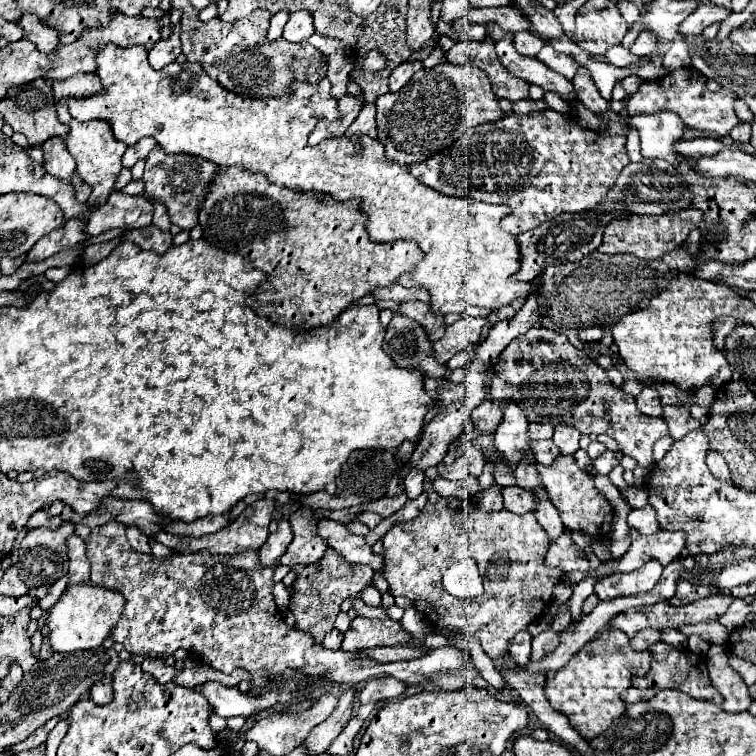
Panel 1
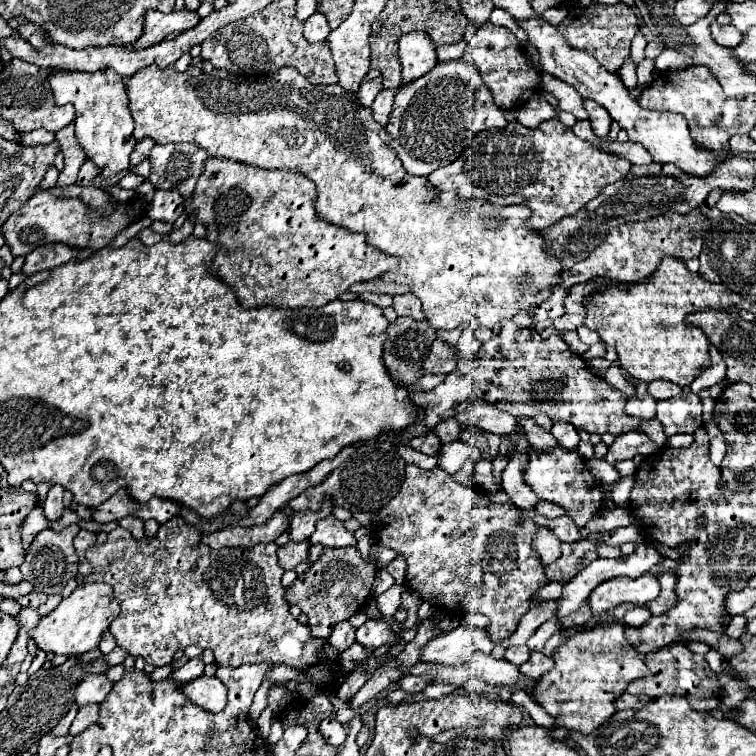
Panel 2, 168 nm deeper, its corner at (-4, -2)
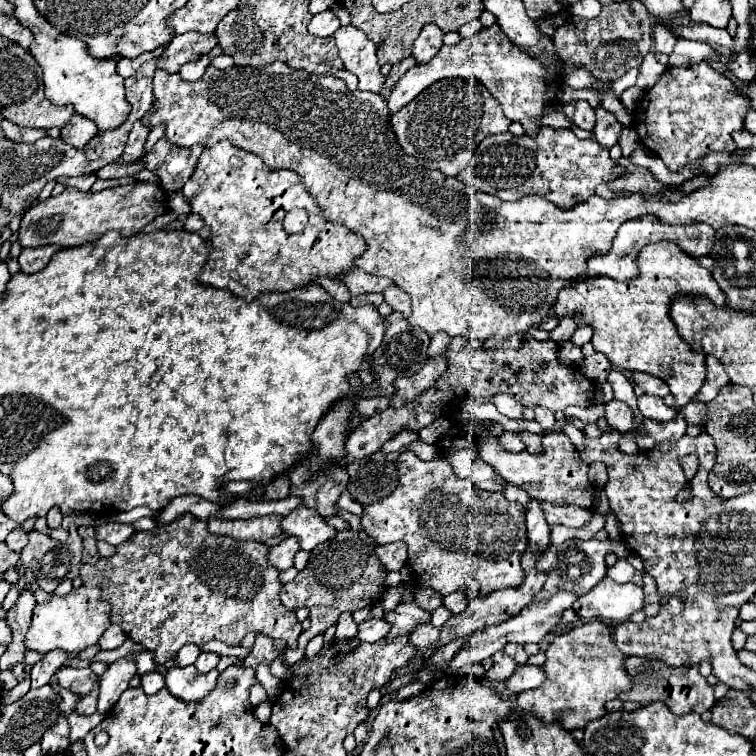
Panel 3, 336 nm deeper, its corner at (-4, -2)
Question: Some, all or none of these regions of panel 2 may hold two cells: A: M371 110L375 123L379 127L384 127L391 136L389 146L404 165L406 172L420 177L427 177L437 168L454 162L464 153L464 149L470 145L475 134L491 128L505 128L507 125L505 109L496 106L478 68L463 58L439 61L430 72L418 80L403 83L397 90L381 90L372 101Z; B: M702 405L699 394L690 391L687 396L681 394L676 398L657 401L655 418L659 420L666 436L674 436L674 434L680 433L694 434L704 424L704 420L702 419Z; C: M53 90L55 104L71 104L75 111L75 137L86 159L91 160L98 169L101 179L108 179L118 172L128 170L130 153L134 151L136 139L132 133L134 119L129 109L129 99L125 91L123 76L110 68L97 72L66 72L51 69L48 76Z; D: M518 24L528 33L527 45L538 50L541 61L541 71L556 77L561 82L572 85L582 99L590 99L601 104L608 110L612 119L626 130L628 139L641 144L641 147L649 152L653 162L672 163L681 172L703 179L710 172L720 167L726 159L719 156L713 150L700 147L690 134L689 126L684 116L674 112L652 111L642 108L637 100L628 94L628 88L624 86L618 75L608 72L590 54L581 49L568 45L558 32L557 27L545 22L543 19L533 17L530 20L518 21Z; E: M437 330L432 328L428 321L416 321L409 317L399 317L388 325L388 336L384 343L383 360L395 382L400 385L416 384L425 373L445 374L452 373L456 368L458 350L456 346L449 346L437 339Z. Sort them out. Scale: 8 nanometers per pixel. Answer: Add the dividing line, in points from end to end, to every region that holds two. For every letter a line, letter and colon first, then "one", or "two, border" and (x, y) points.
A: two, border (397, 90), (393, 95), (391, 110), (384, 127)
B: one
C: one
D: one
E: two, border (437, 339), (431, 344), (429, 352), (423, 360), (422, 368), (425, 372)

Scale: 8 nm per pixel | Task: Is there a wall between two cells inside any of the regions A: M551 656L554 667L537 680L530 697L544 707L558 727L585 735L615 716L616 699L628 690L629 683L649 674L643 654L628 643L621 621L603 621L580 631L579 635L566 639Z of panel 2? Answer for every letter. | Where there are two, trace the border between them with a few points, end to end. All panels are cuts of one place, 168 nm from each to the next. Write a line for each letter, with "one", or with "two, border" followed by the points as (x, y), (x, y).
A: one

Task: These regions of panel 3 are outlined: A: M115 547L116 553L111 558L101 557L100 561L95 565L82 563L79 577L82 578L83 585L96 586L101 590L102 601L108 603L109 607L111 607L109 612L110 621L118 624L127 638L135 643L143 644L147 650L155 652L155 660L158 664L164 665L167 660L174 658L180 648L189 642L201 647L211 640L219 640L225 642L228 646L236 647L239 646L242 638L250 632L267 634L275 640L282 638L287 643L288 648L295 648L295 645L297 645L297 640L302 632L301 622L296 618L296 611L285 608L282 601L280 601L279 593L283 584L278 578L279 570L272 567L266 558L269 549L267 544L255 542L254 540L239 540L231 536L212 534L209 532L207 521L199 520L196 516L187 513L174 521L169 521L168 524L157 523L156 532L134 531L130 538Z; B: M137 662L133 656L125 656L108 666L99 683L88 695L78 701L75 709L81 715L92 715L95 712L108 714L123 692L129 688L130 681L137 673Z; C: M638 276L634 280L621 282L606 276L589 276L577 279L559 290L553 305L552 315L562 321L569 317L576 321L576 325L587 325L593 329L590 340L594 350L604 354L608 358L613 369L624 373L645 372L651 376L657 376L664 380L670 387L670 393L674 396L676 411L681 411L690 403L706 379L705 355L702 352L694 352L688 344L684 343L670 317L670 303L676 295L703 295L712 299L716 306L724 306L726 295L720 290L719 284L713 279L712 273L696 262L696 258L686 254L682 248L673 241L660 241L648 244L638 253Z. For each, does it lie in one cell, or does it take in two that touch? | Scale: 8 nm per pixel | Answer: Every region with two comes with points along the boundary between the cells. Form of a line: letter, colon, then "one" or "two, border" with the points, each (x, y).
A: one
B: two, border (99, 683), (98, 697), (97, 711)
C: one

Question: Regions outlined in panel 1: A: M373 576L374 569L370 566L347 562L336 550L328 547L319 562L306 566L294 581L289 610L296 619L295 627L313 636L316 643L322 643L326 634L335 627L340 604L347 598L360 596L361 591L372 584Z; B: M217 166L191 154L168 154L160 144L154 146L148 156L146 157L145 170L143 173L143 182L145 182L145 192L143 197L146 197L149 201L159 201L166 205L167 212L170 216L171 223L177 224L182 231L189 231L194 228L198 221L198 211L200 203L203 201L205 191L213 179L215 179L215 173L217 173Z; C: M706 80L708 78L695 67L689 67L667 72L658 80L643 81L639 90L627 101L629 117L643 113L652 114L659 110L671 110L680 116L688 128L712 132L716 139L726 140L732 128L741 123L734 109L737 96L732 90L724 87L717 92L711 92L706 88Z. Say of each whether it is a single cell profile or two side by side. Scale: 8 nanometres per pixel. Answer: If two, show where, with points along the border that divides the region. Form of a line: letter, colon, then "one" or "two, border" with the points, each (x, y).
A: one
B: one
C: one

